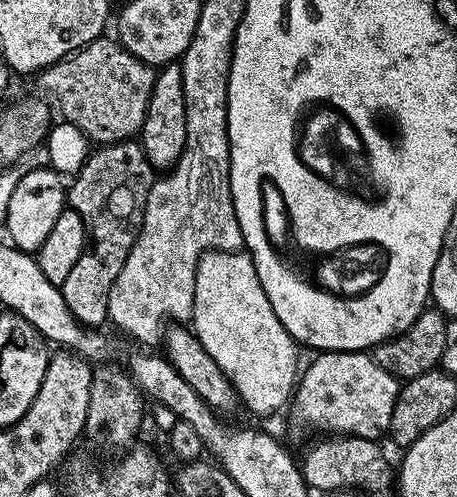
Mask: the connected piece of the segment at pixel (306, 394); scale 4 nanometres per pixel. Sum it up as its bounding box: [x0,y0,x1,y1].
[292,351,400,441]

